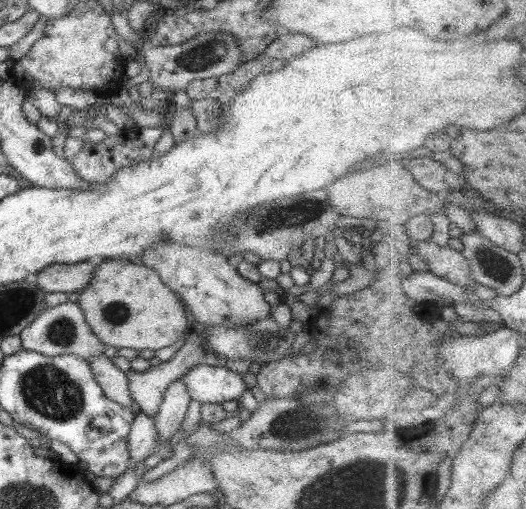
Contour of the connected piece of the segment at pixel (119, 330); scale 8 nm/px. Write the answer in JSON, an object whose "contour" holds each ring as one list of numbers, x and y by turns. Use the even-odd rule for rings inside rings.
{"contour":[[127,259,104,260,94,268,87,288,79,294,77,306,81,310,91,333,105,346,133,348,133,350,159,350,175,344,192,327,185,307,178,296,165,286,152,268]]}

